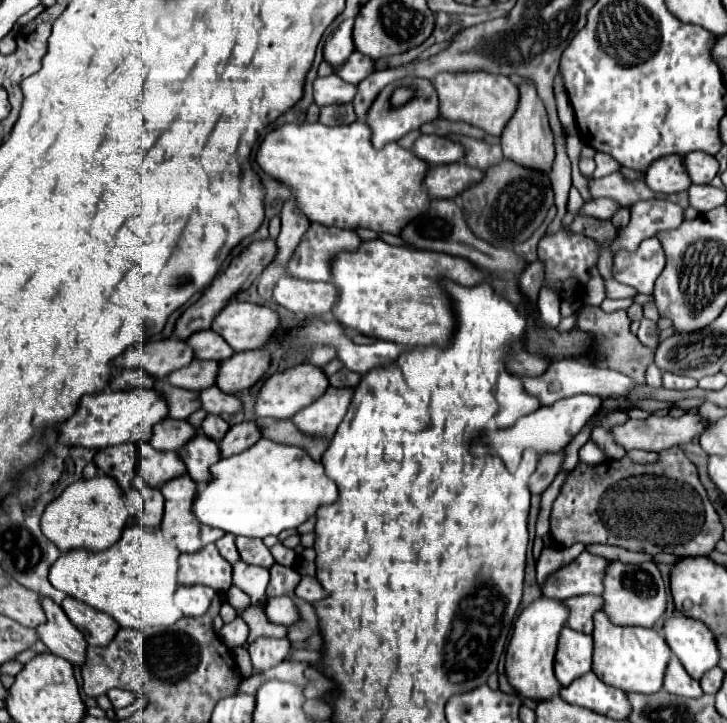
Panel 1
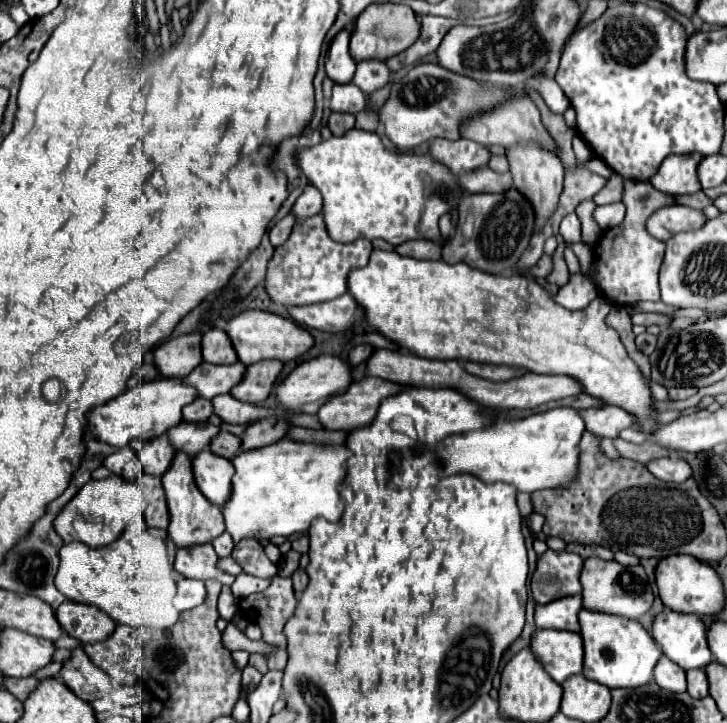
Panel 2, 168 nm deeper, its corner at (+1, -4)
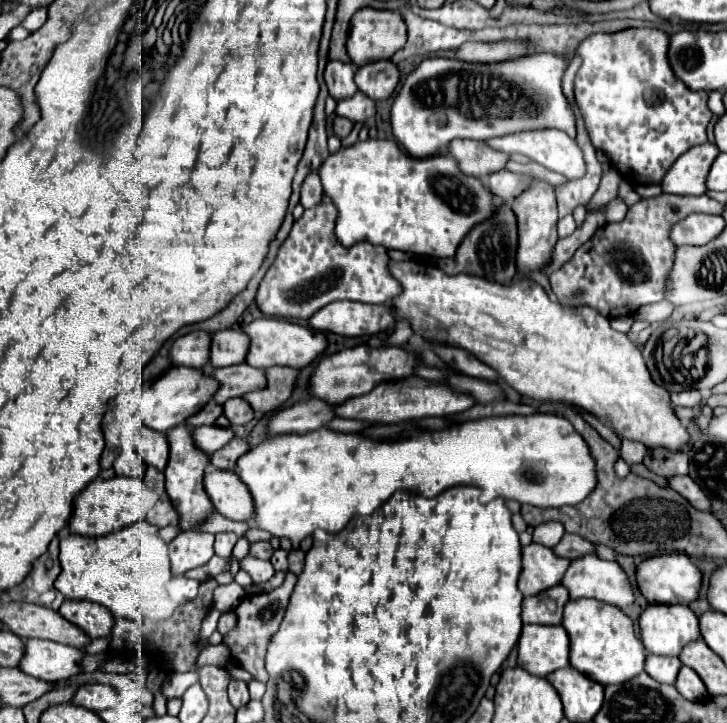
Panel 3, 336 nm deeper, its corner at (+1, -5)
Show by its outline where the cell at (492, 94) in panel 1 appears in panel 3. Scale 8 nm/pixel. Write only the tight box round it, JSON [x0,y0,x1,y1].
[488,130,586,180]

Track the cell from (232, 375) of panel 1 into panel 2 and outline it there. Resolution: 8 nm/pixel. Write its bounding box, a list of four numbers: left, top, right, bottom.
[230,359,282,403]

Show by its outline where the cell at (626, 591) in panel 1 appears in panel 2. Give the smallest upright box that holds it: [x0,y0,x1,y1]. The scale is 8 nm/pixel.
[580,557,654,621]

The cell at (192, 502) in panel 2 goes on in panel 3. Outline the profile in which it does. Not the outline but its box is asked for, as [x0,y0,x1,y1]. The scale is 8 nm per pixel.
[164,424,214,530]

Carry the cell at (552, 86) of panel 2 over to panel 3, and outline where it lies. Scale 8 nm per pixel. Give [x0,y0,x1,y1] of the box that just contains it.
[392,54,576,158]

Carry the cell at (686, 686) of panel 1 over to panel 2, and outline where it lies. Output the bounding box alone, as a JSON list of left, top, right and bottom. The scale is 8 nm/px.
[654,657,686,693]

